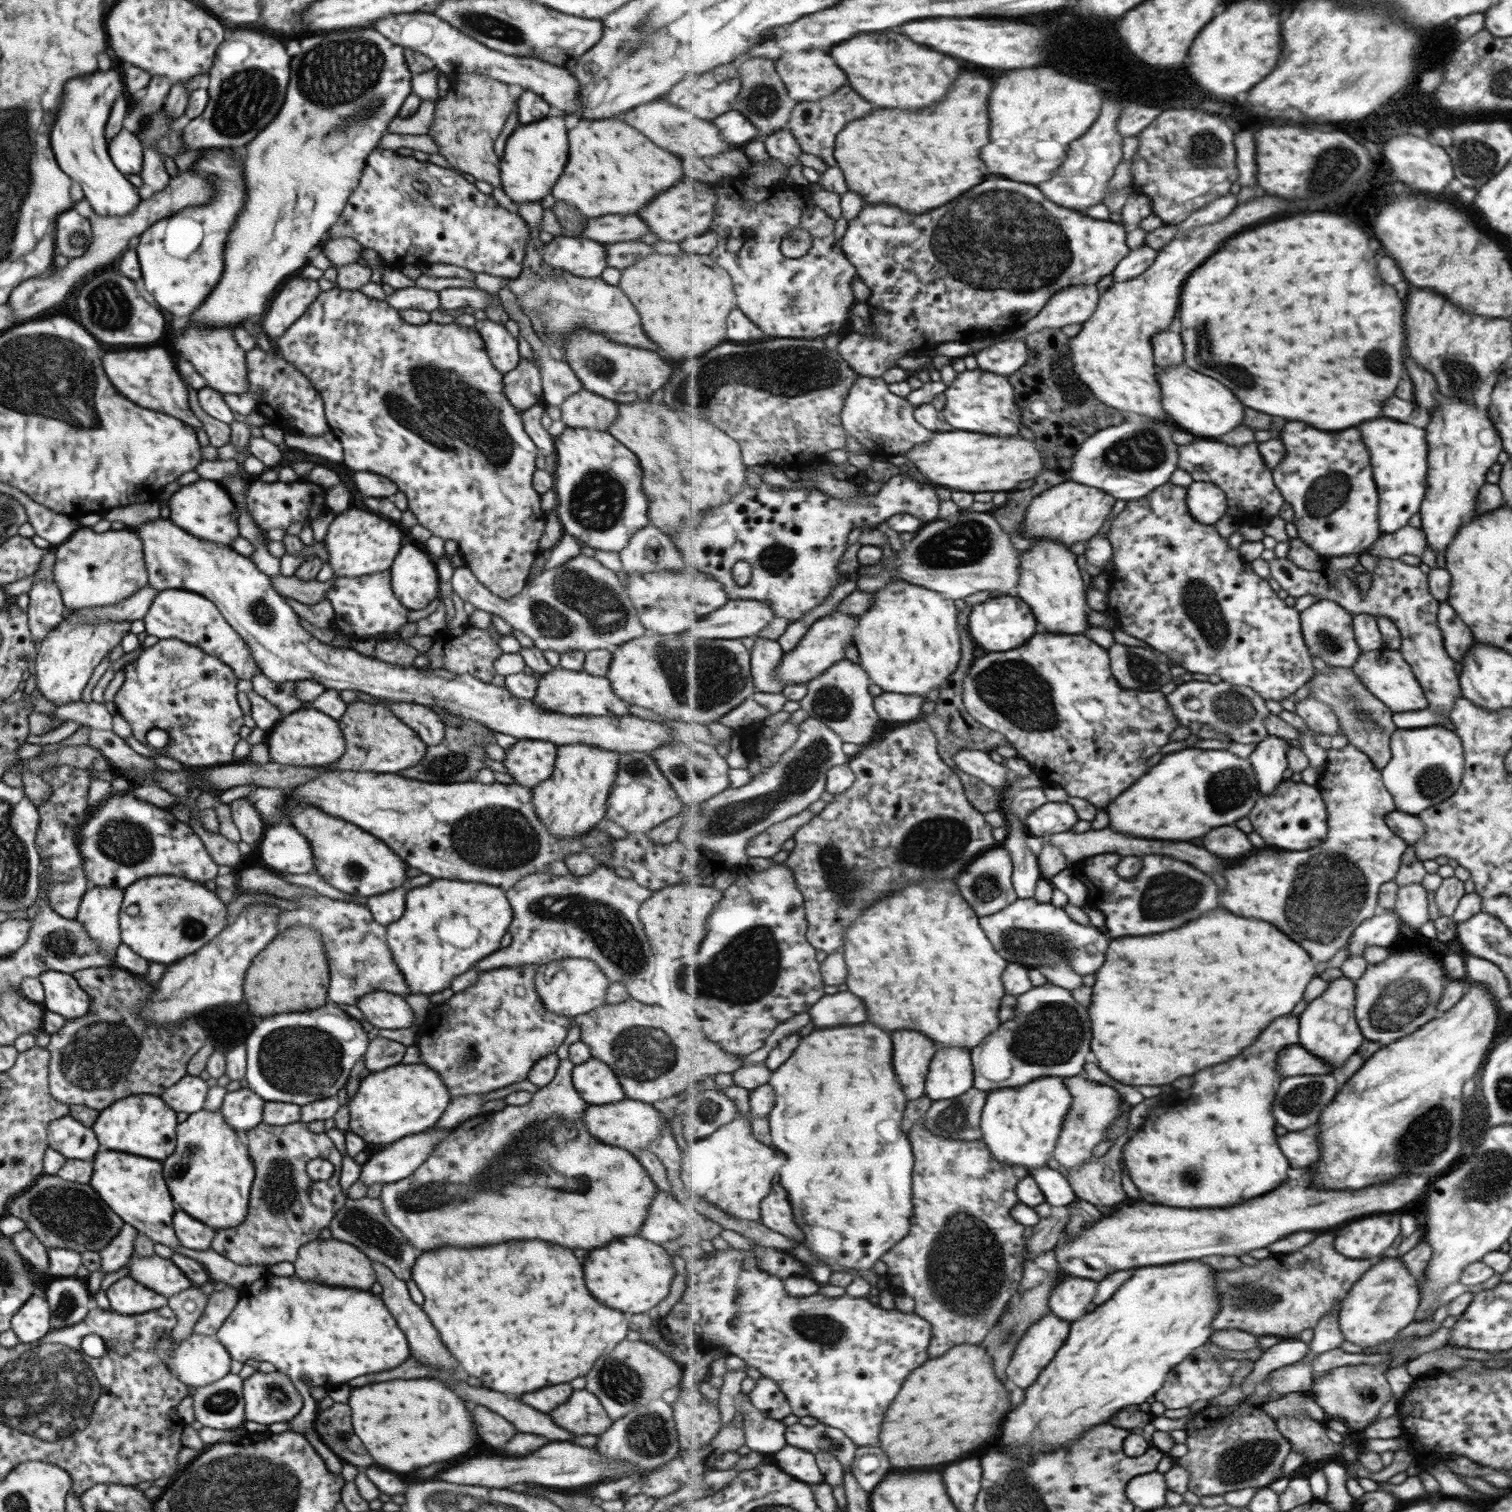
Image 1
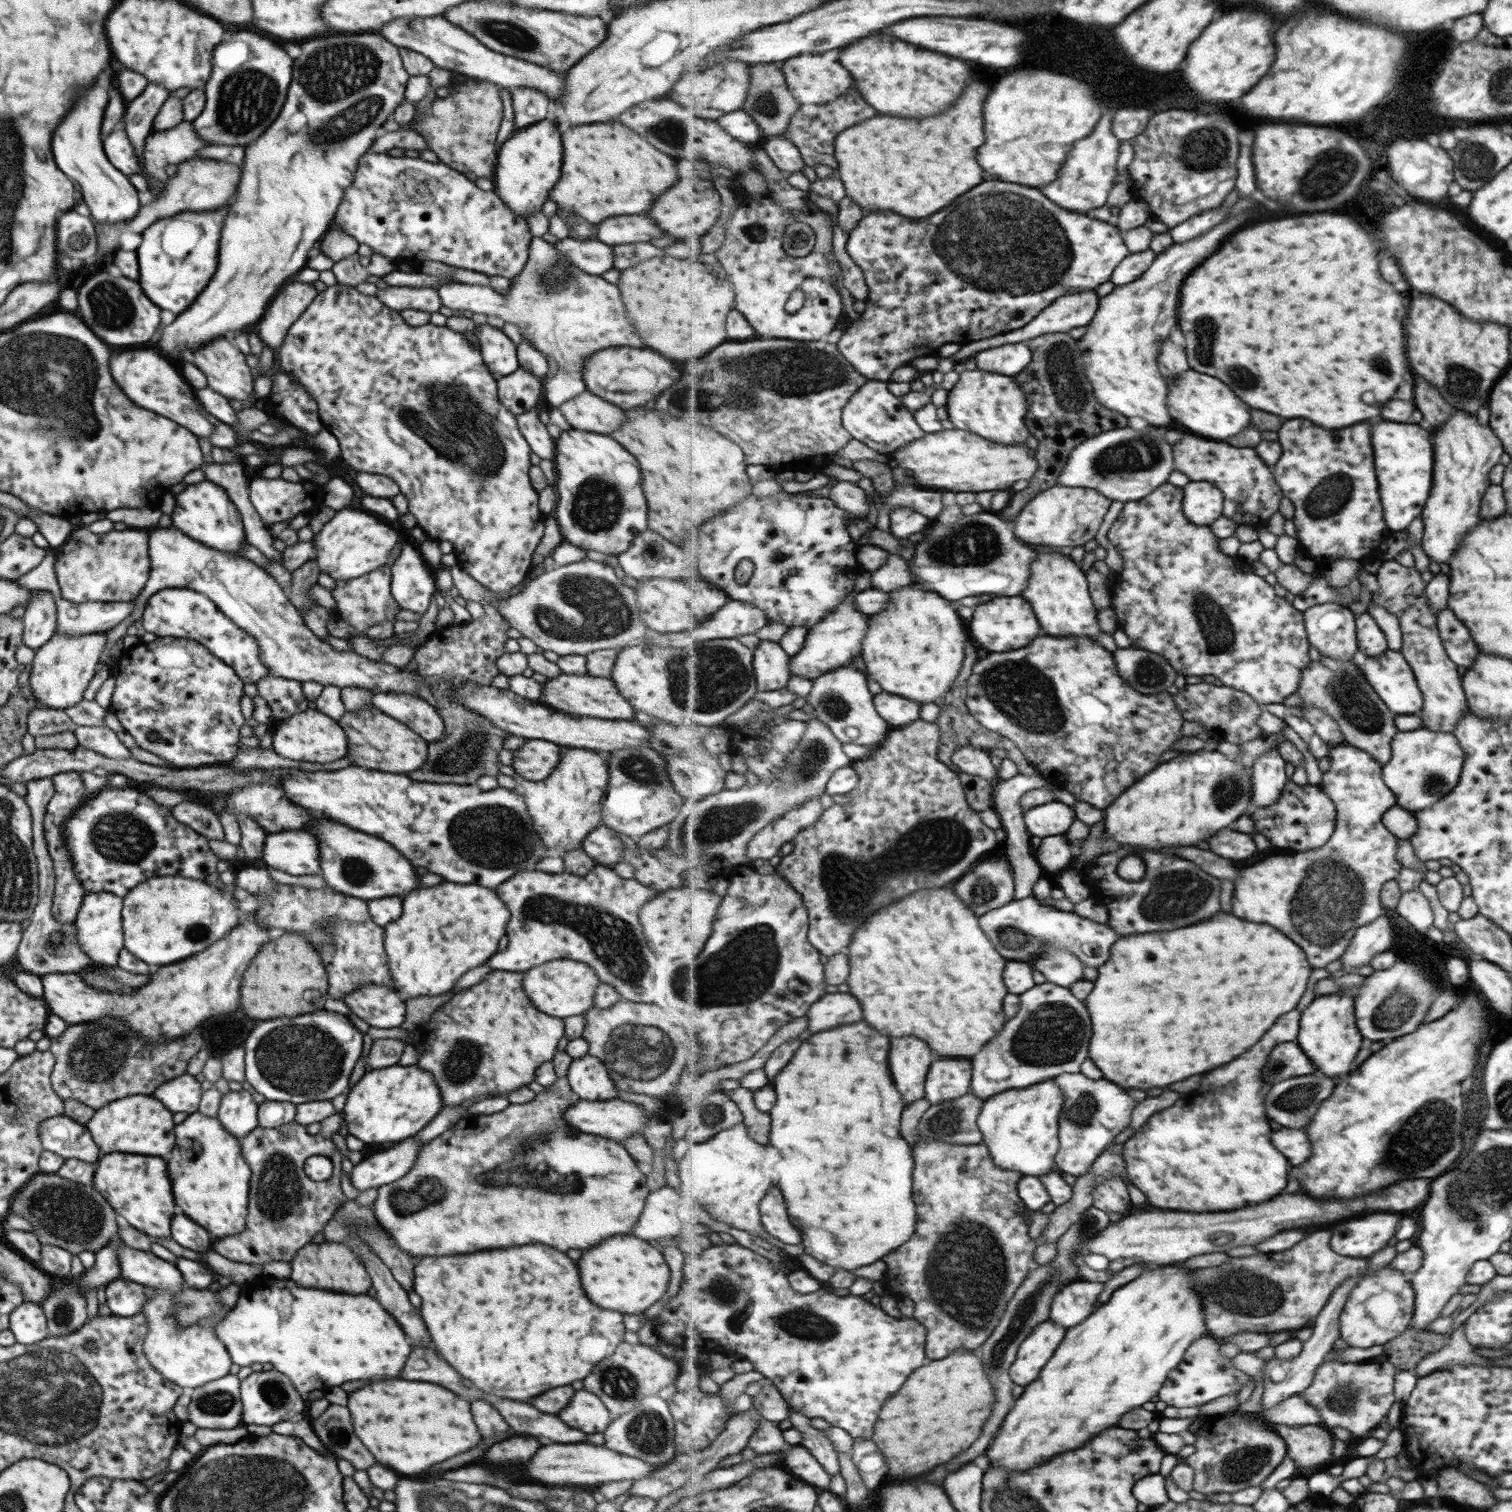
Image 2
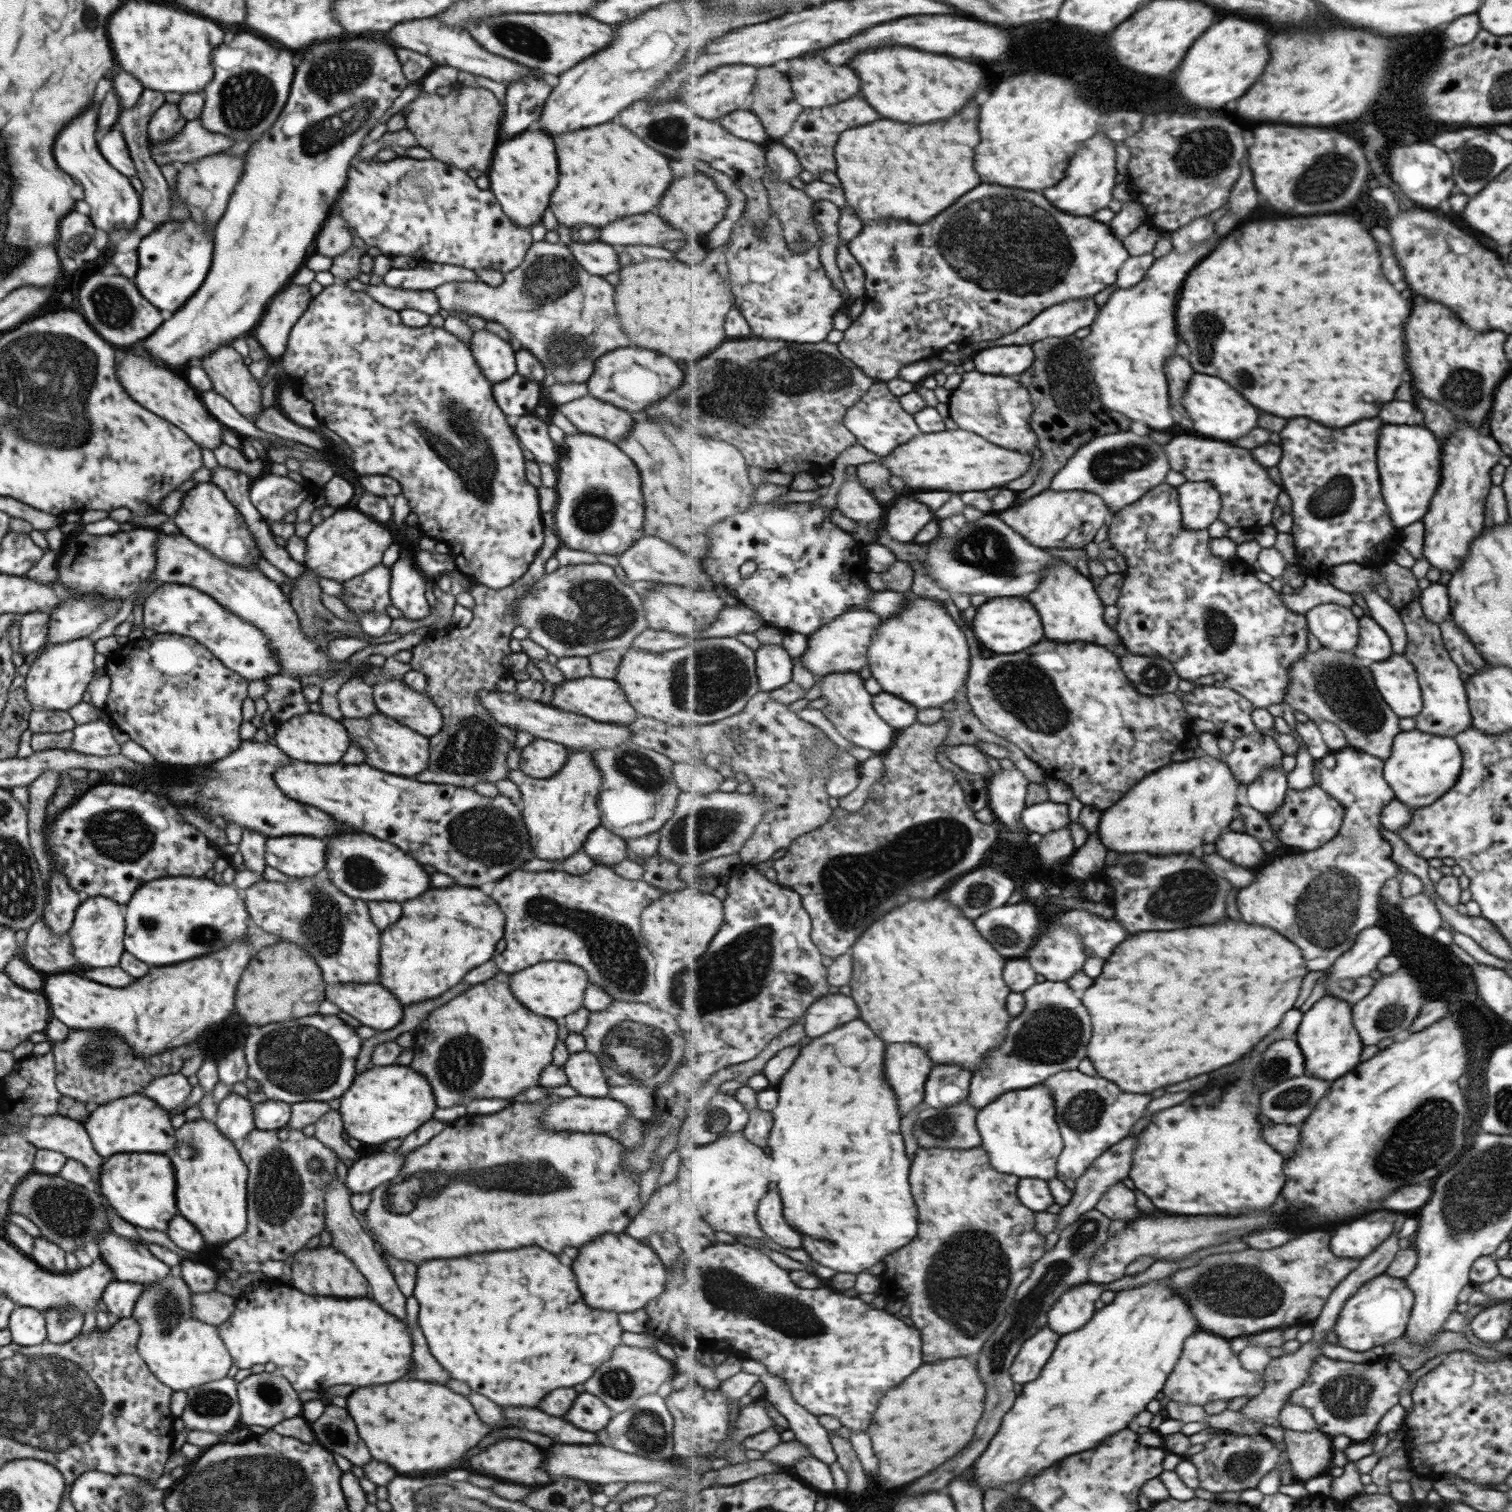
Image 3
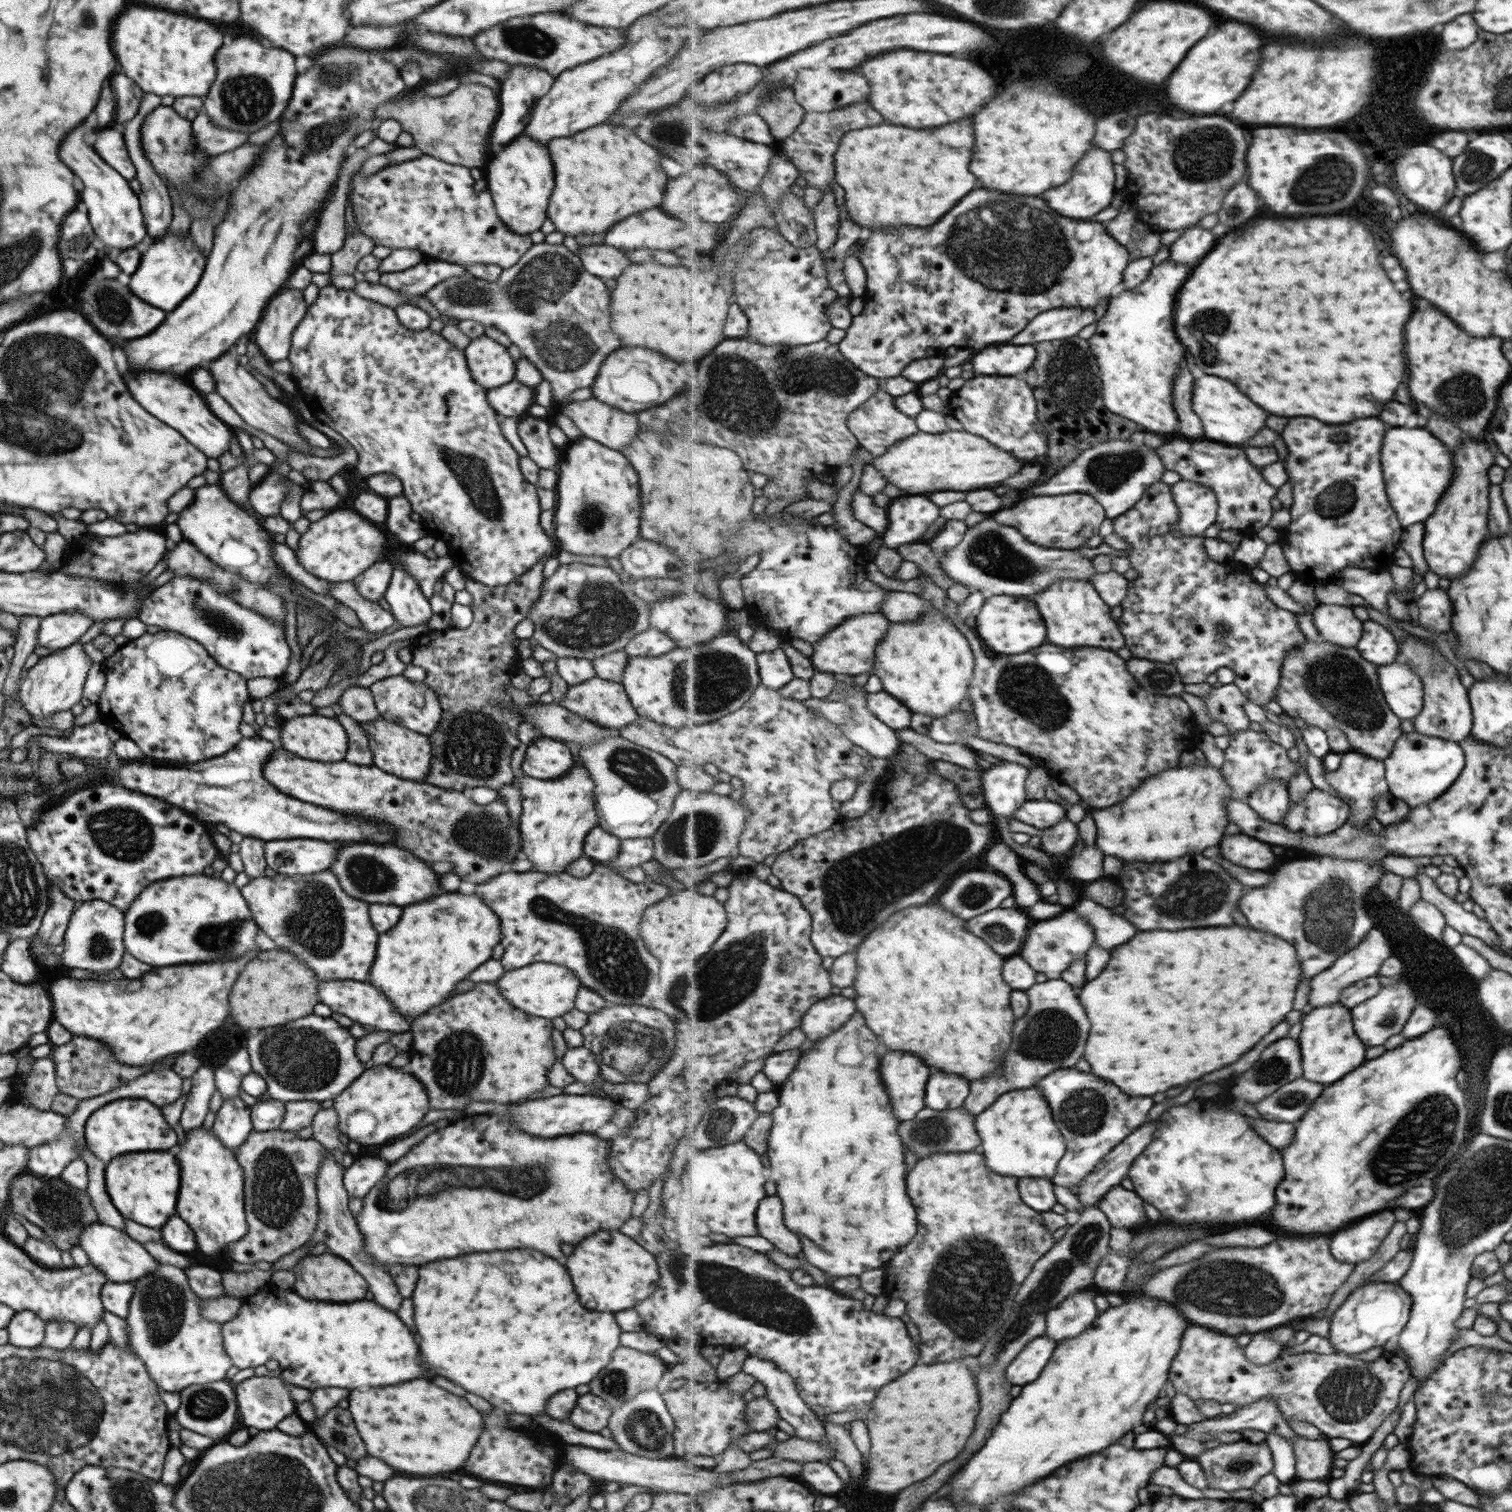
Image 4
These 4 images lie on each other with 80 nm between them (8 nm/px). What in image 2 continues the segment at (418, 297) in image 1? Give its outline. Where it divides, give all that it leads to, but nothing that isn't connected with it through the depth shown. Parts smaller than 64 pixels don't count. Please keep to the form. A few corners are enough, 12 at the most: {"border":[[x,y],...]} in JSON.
{"border":[[389,287],[376,296],[387,308],[429,314],[441,308],[436,288]]}

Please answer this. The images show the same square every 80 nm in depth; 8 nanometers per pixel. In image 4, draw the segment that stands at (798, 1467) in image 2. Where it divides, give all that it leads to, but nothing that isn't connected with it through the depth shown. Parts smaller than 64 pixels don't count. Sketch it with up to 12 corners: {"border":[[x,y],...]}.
{"border":[[828,1462],[805,1463],[801,1476],[823,1496],[843,1488]]}

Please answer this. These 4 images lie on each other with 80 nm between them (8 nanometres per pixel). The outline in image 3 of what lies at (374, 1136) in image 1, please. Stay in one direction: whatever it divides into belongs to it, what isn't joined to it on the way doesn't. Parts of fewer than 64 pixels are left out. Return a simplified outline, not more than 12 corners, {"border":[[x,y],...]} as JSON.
{"border":[[371,1068],[338,1099],[362,1145],[395,1144],[435,1112],[427,1080]]}

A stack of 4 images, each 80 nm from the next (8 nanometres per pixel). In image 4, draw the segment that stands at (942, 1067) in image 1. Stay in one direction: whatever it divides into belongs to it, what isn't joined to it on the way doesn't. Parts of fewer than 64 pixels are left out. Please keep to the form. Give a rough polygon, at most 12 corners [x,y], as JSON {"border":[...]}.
{"border":[[933,1072],[926,1107],[940,1111],[963,1107],[967,1078]]}

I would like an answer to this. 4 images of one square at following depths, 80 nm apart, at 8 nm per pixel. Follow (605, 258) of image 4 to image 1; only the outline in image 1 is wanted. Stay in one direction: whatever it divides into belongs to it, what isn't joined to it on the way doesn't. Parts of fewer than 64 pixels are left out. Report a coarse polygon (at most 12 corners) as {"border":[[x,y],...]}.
{"border":[[554,236],[541,259],[550,268],[599,277],[603,246]]}

